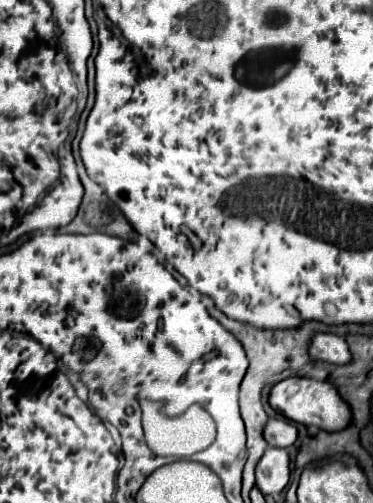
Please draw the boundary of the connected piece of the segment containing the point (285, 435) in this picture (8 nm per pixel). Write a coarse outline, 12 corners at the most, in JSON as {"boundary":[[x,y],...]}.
{"boundary":[[270,419],[264,439],[272,447],[290,447],[298,429],[288,419]]}

